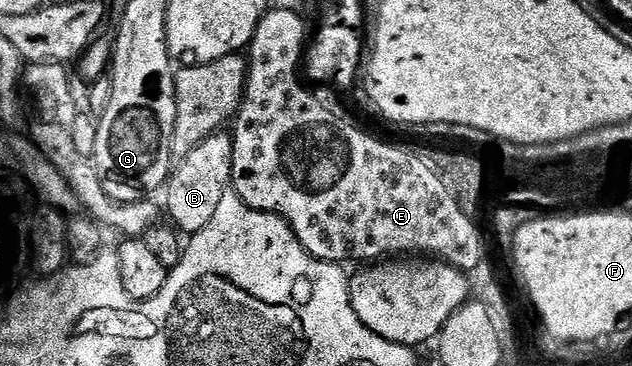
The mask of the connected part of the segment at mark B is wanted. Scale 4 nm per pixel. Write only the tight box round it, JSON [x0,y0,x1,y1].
[165,131,233,235]

